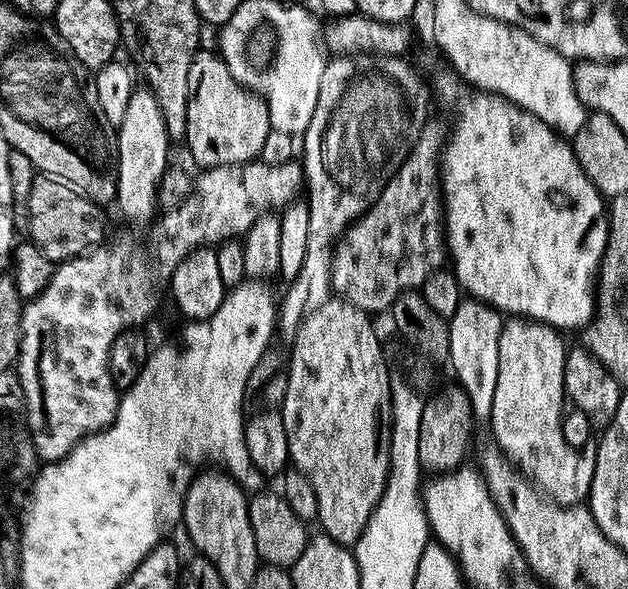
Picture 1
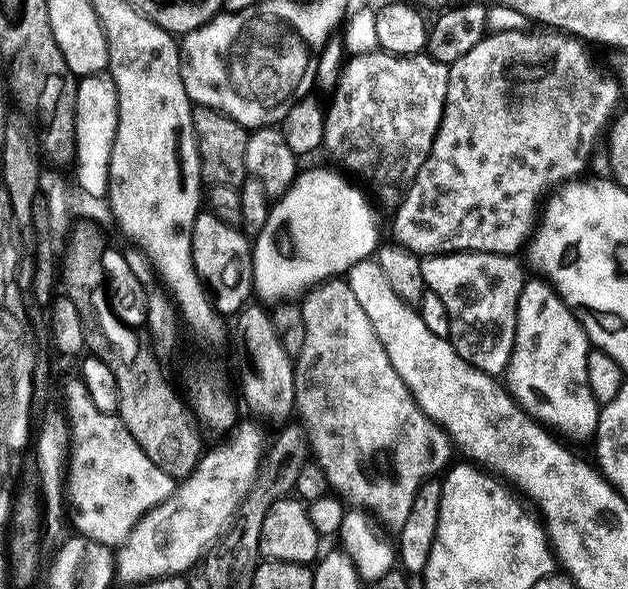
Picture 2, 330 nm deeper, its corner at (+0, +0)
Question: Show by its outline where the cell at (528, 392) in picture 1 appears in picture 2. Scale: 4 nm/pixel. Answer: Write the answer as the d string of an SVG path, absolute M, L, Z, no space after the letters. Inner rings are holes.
M543 278L535 279L525 279L524 289L518 298L516 333L506 373L506 387L512 393L512 399L533 420L547 426L553 433L569 436L572 440L591 441L600 423L600 408L586 384L586 358L590 347L588 335L576 319L575 311L567 308L556 289Z

